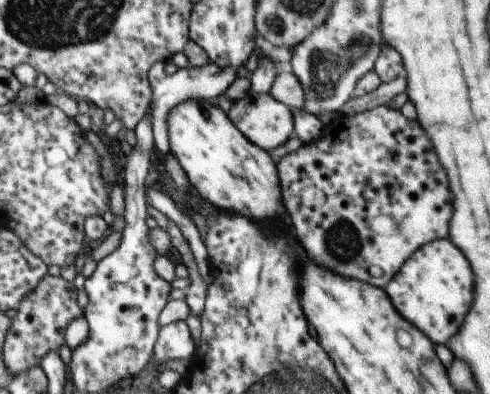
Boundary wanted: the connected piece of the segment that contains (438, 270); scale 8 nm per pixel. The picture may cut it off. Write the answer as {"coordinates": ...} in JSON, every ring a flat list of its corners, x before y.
{"coordinates":[[446,238,435,240,416,250,384,288,396,310,420,328,434,344,446,344,464,322,472,306,474,276,464,254]]}

